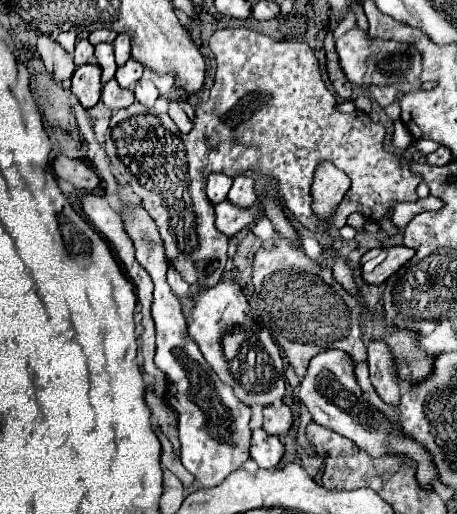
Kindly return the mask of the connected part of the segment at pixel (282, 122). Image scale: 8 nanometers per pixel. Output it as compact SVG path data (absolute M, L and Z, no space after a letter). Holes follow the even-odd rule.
M225 28L217 30L209 38L209 48L217 60L215 86L211 88L207 104L201 104L195 110L195 126L189 134L179 132L167 114L157 114L153 108L145 108L139 102L125 110L113 112L109 130L105 134L105 150L111 158L111 164L127 180L131 190L141 198L143 208L157 224L169 262L189 284L217 284L227 264L229 238L215 228L213 204L205 194L207 176L211 172L237 176L247 170L253 170L261 176L267 176L275 182L277 198L281 198L283 206L291 210L291 214L311 232L329 234L331 228L343 228L347 216L353 212L359 212L365 218L379 222L381 230L387 236L395 236L399 232L387 218L387 212L399 202L415 202L419 198L415 188L423 180L421 176L411 172L409 160L403 162L401 154L393 154L383 148L385 128L379 122L375 124L369 114L341 114L335 110L337 100L323 84L319 74L319 62L307 44L275 42L269 36L257 34L247 28ZM321 160L331 160L351 178L351 188L329 222L317 220L309 206L311 176Z

